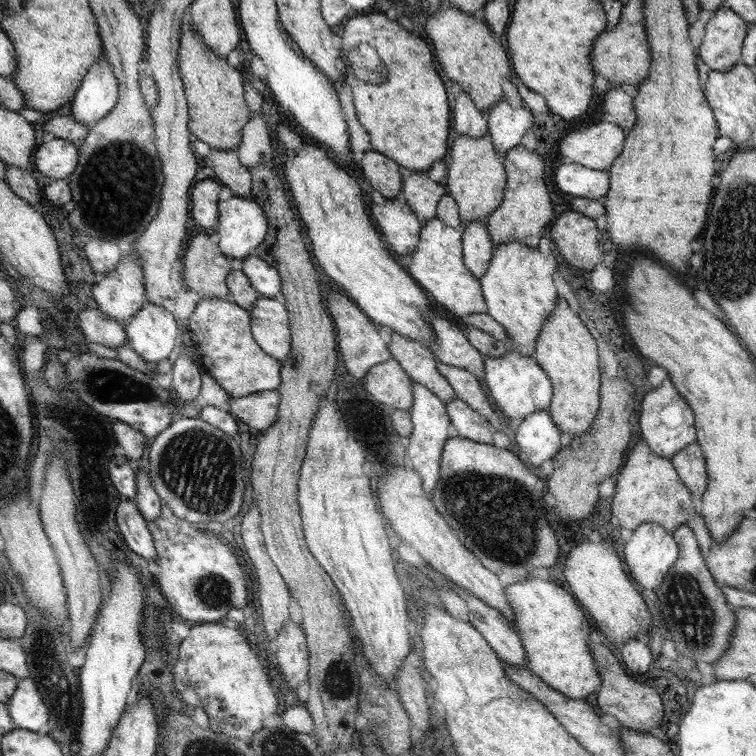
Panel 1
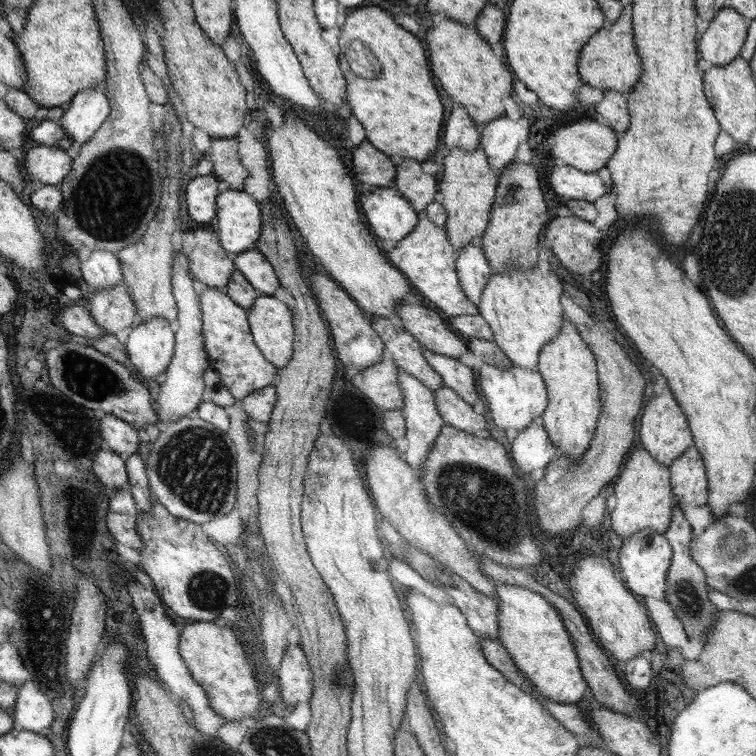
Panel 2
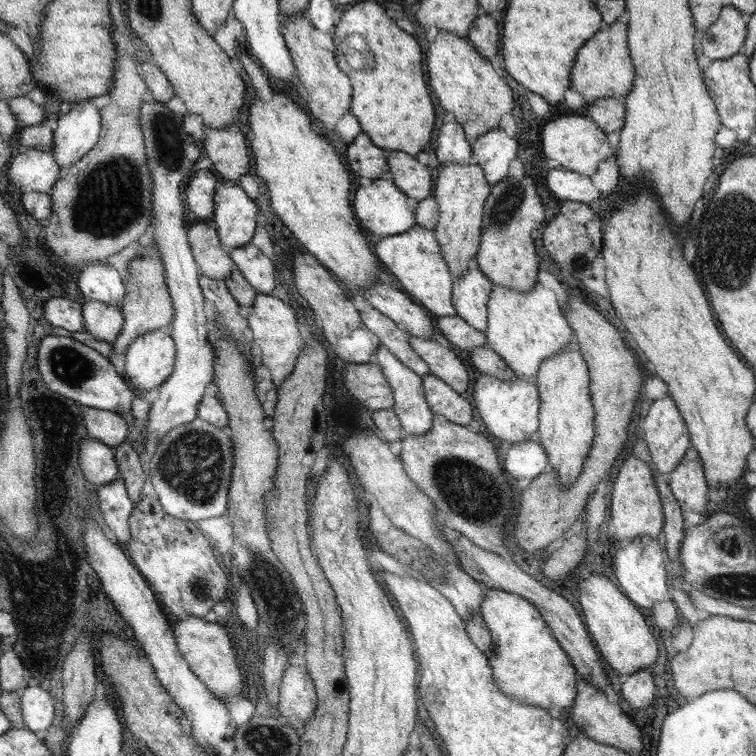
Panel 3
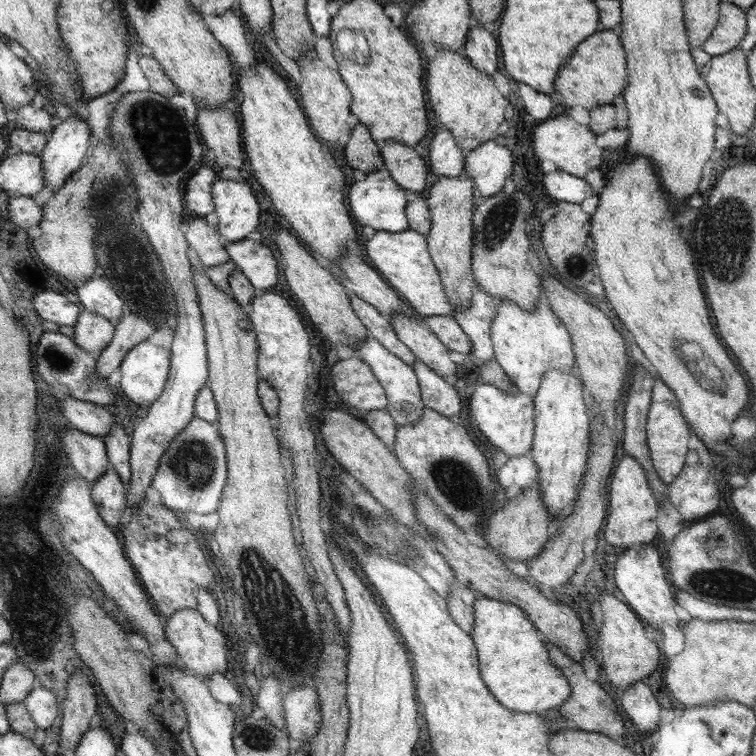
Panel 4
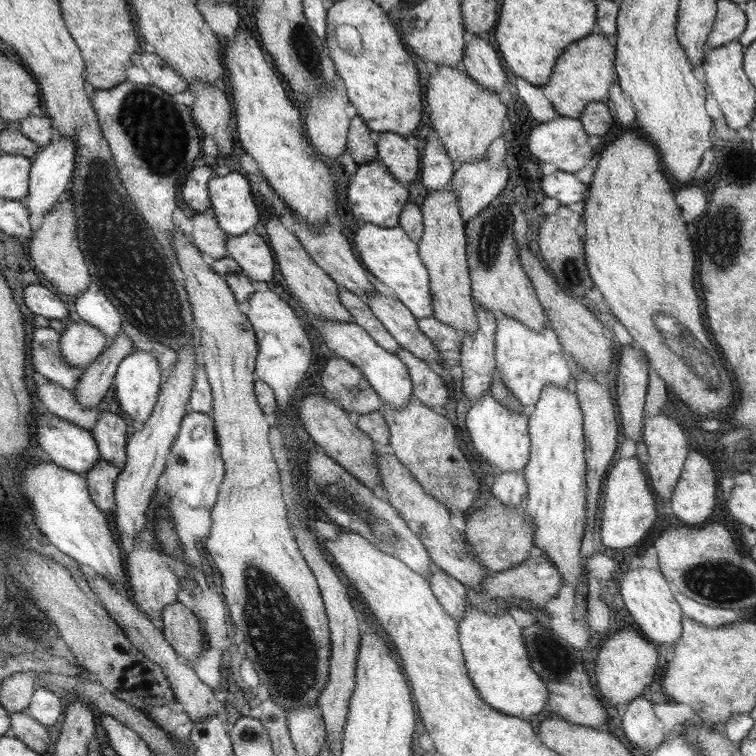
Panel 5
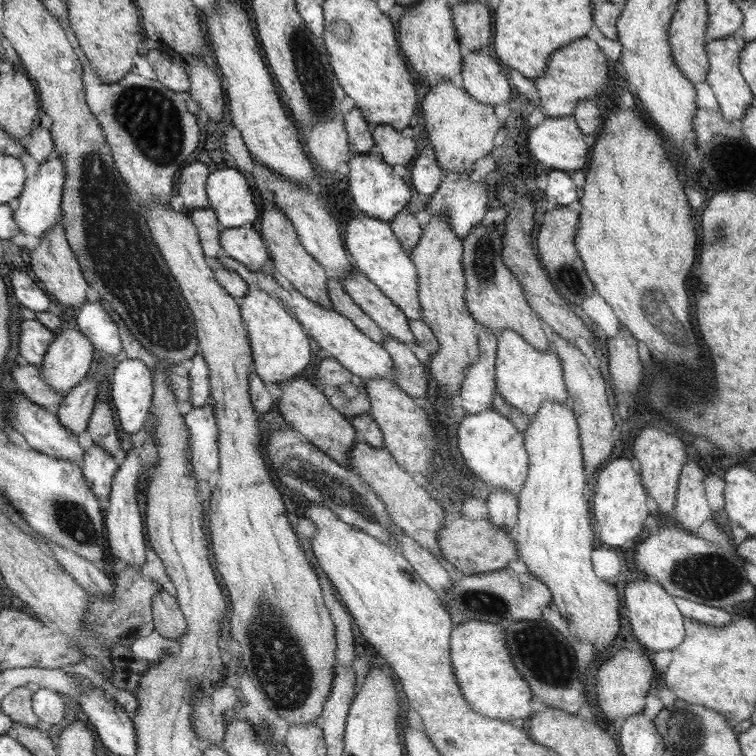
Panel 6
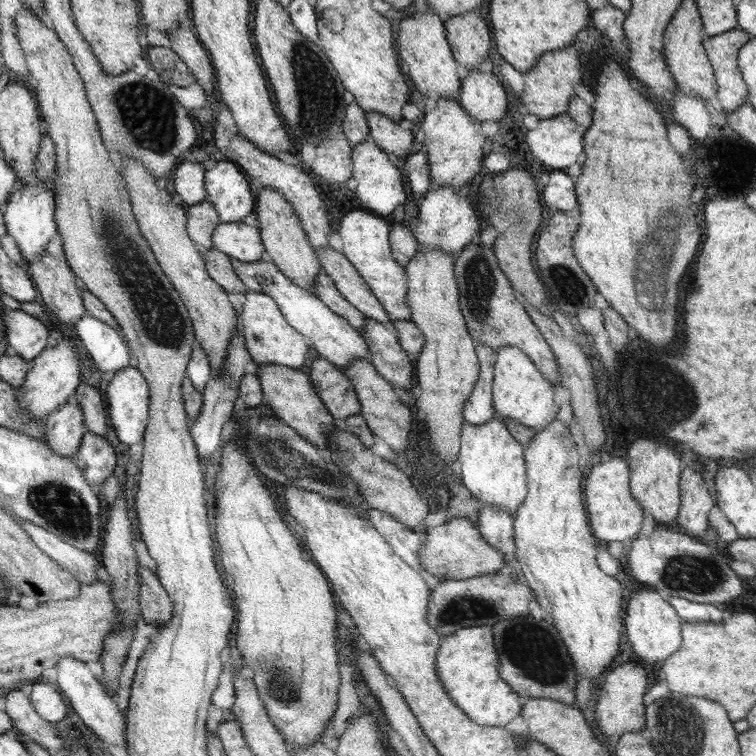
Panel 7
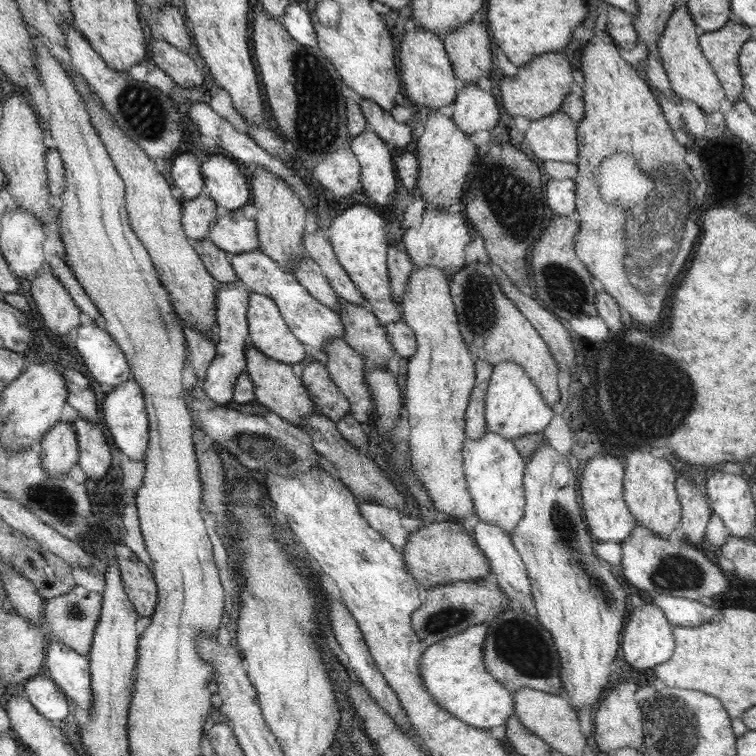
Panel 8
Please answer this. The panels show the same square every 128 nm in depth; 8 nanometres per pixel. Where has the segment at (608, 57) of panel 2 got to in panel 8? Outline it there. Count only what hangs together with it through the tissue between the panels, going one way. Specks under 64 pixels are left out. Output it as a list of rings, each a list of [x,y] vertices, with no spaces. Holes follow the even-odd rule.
[[[562,52],[542,54],[527,65],[522,65],[512,78],[502,78],[500,102],[510,116],[523,116],[529,121],[538,121],[559,111],[564,97],[570,92],[572,64],[562,56]]]

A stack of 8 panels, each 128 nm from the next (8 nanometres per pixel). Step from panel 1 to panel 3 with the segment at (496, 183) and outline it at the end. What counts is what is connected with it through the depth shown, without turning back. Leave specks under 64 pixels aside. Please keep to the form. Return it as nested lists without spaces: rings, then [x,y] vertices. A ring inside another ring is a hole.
[[[473,161],[468,164],[445,164],[436,178],[434,200],[439,208],[439,219],[434,228],[442,246],[450,274],[460,278],[467,270],[477,268],[475,255],[482,240],[484,205],[492,192],[482,166]]]

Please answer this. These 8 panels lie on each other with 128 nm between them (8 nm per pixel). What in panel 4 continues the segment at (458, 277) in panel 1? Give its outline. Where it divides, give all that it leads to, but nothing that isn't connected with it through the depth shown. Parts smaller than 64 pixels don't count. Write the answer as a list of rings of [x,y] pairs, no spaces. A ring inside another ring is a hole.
[[[406,229],[402,232],[376,231],[372,238],[363,239],[363,257],[373,266],[412,310],[422,316],[446,316],[452,306],[441,283],[439,270],[432,263],[426,237],[419,231]]]

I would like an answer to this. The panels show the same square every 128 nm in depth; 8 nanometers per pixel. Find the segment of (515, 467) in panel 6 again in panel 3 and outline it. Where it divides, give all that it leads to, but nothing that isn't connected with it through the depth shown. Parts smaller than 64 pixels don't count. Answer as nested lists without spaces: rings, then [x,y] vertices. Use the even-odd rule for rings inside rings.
[[[484,374],[474,384],[471,398],[473,407],[478,410],[486,430],[502,443],[509,442],[514,445],[526,442],[537,435],[542,402],[536,381],[528,382],[518,377],[514,380],[503,380]]]

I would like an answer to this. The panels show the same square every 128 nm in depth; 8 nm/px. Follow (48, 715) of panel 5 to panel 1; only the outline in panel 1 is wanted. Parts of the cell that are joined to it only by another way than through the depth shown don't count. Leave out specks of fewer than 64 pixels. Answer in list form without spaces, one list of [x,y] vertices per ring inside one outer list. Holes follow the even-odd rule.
[[[30,678],[19,679],[17,689],[7,704],[10,718],[17,729],[38,734],[48,732],[48,708],[40,693]]]

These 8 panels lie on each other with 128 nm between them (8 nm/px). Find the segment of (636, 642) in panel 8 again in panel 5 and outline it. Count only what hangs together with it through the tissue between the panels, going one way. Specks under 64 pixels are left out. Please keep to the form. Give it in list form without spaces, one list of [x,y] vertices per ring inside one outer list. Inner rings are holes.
[[[639,567],[638,569],[624,570],[624,576],[620,580],[620,592],[624,606],[632,616],[635,626],[638,626],[640,633],[648,636],[652,642],[660,645],[674,645],[682,634],[682,610],[678,602],[674,602],[674,596],[670,592],[668,581],[664,578],[662,571]]]

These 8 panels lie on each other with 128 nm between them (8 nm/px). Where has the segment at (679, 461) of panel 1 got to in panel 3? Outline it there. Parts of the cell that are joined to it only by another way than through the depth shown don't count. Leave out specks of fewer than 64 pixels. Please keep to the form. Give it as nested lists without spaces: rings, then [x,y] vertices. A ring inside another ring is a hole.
[[[695,448],[687,450],[680,464],[667,475],[672,494],[678,499],[682,510],[704,512],[708,504],[708,485]]]

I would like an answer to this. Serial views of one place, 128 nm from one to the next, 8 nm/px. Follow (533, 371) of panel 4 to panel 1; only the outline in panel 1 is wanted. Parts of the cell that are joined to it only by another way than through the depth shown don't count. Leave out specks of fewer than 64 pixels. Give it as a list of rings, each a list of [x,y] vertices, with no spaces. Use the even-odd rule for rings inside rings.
[[[516,240],[500,244],[493,251],[488,265],[484,276],[479,278],[487,303],[487,313],[505,327],[511,347],[523,356],[531,356],[532,351],[524,350],[534,350],[543,326],[558,304],[559,297],[552,277],[556,270],[556,258],[552,252],[543,256],[538,247],[530,247]]]

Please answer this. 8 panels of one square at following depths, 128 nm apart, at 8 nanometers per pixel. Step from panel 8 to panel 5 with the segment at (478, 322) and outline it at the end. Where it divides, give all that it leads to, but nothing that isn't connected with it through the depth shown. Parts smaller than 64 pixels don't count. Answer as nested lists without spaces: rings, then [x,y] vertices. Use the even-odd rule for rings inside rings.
[[[506,204],[487,206],[478,217],[466,220],[466,259],[471,278],[471,295],[479,304],[495,317],[506,315],[515,318],[524,326],[542,332],[550,325],[546,310],[539,302],[538,293],[523,262],[516,258],[516,242],[512,236],[514,218],[508,214]]]

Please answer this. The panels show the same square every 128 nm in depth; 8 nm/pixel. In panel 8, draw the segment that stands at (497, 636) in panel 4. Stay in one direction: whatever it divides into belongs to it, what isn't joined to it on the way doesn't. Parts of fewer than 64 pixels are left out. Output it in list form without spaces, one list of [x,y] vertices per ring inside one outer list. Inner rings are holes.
[[[484,622],[469,627],[458,635],[444,637],[441,642],[424,650],[423,661],[420,662],[423,686],[427,687],[435,702],[462,722],[484,730],[506,724],[514,714],[515,704],[513,692],[488,672],[484,646],[489,626],[490,623]]]

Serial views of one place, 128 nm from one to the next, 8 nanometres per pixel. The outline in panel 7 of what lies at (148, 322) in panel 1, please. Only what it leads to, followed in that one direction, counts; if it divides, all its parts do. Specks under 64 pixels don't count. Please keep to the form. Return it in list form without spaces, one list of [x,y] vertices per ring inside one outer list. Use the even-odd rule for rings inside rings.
[[[132,364],[114,375],[106,389],[106,406],[110,426],[115,430],[118,440],[126,446],[138,444],[146,436],[147,420],[150,416],[151,392],[145,375]]]

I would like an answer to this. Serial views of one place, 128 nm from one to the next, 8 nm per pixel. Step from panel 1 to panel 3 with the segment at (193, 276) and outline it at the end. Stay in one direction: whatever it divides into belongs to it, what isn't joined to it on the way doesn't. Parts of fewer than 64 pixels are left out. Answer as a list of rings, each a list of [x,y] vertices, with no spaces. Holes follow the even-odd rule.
[[[199,220],[197,224],[188,228],[188,242],[192,244],[192,251],[195,252],[196,262],[203,270],[204,276],[208,278],[223,279],[231,276],[231,272],[238,268],[234,260],[231,259],[229,251],[223,247],[222,240],[216,229],[210,228],[204,220]]]

